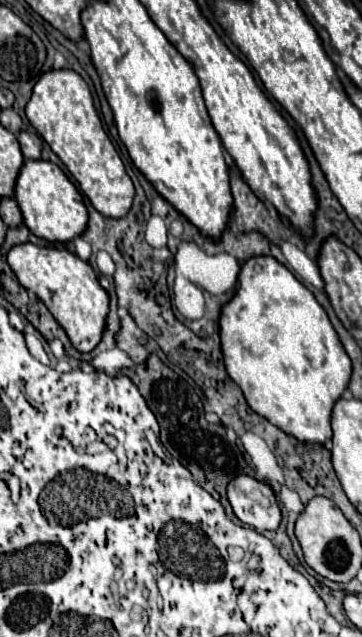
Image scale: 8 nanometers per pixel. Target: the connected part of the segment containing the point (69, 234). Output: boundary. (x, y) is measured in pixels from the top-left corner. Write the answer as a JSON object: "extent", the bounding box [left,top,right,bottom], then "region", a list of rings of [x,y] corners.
{"extent":[16,161,88,243],"region":[[[24,161],[16,181],[16,201],[20,205],[24,225],[40,239],[50,243],[66,243],[80,237],[88,223],[88,209],[74,183],[64,171],[50,161]]]}

